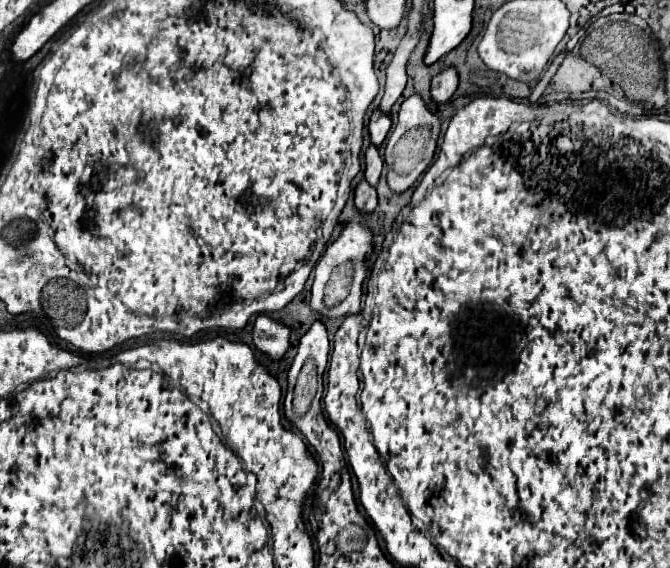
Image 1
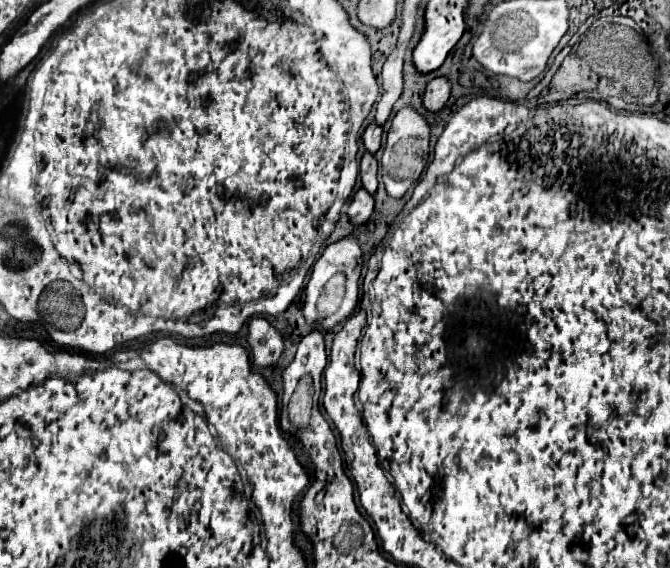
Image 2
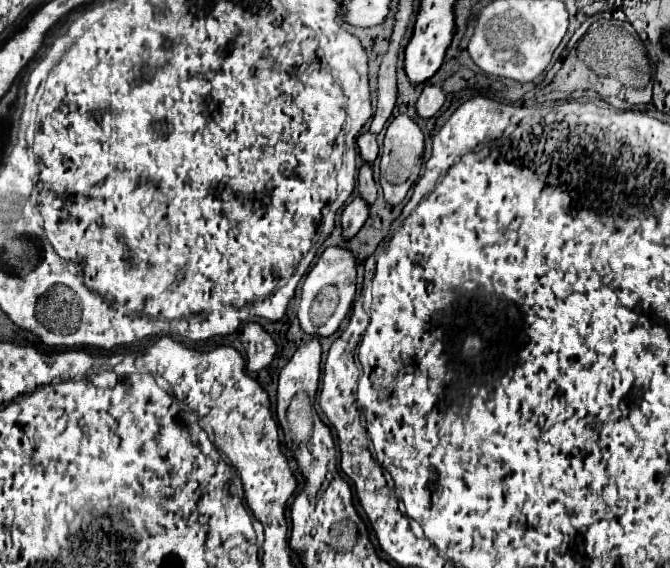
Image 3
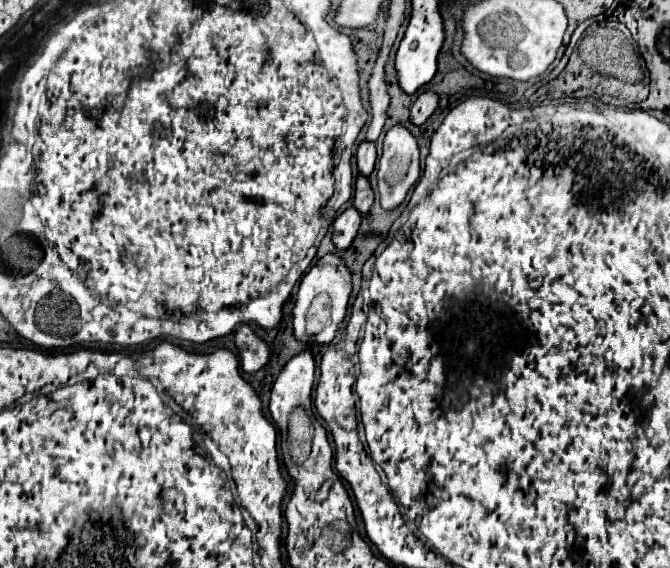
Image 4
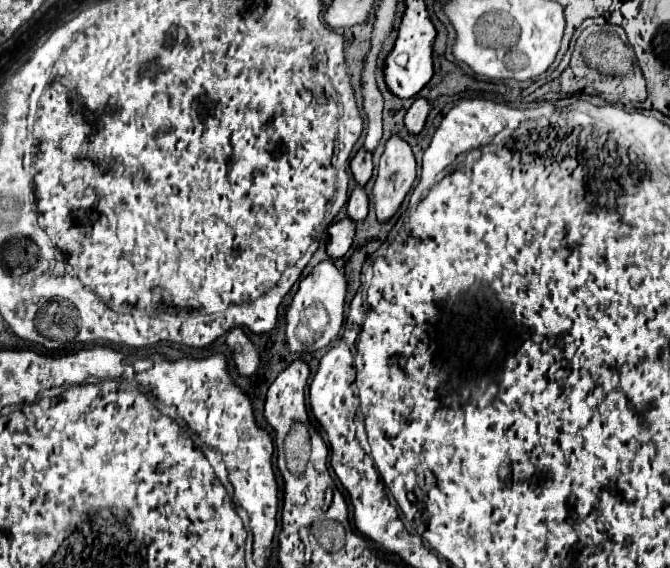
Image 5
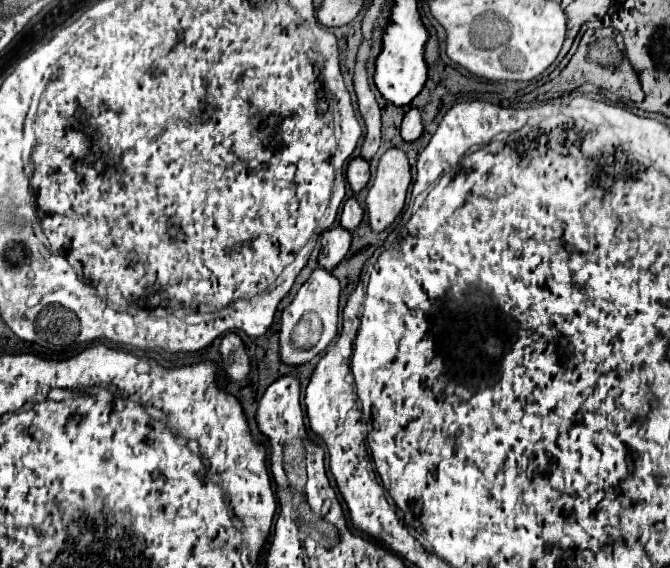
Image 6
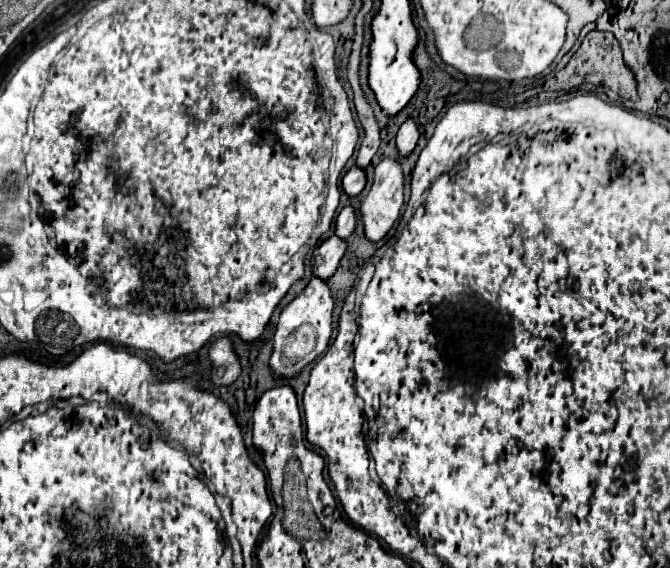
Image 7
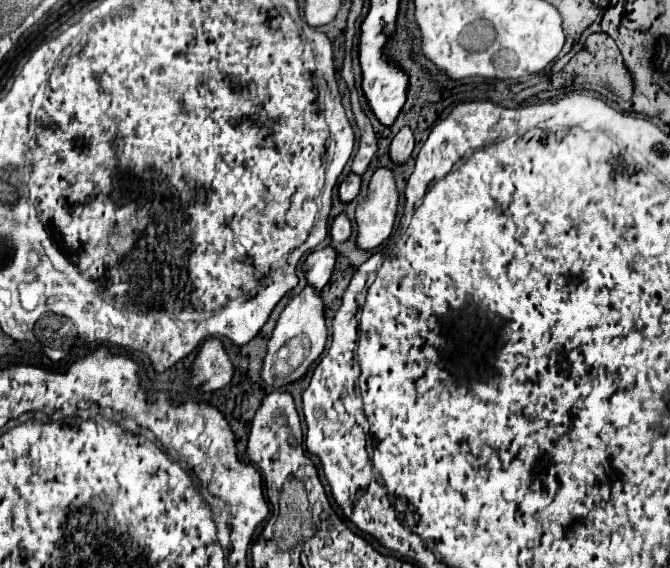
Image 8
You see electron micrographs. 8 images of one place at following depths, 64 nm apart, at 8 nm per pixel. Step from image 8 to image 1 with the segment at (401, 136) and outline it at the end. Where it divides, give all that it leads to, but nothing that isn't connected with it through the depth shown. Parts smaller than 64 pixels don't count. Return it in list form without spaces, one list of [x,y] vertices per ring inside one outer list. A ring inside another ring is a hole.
[[[446,68],[438,76],[432,78],[430,98],[436,104],[444,104],[444,102],[448,102],[448,98],[454,94],[456,88],[458,88],[458,74],[454,68]]]

